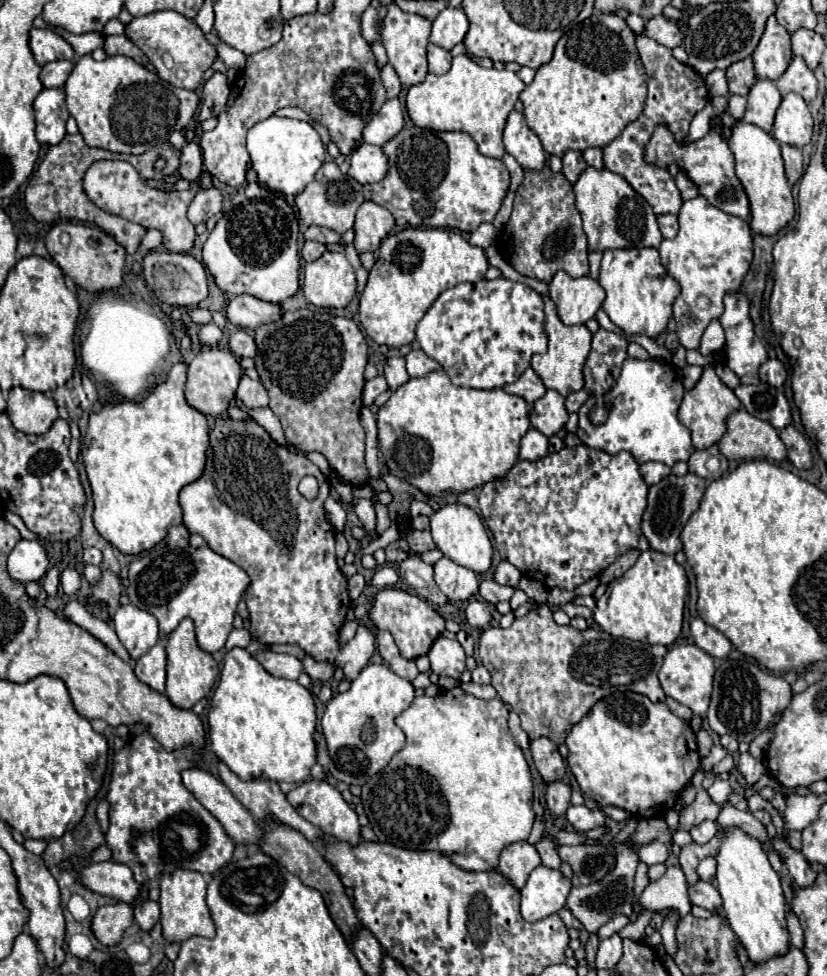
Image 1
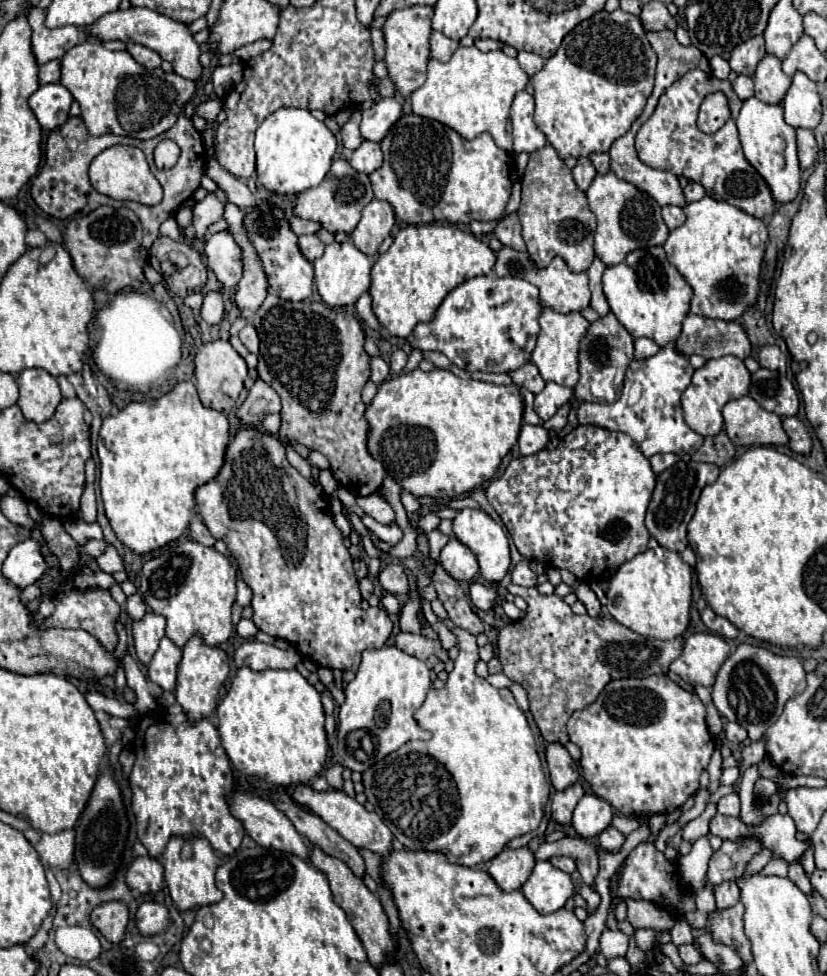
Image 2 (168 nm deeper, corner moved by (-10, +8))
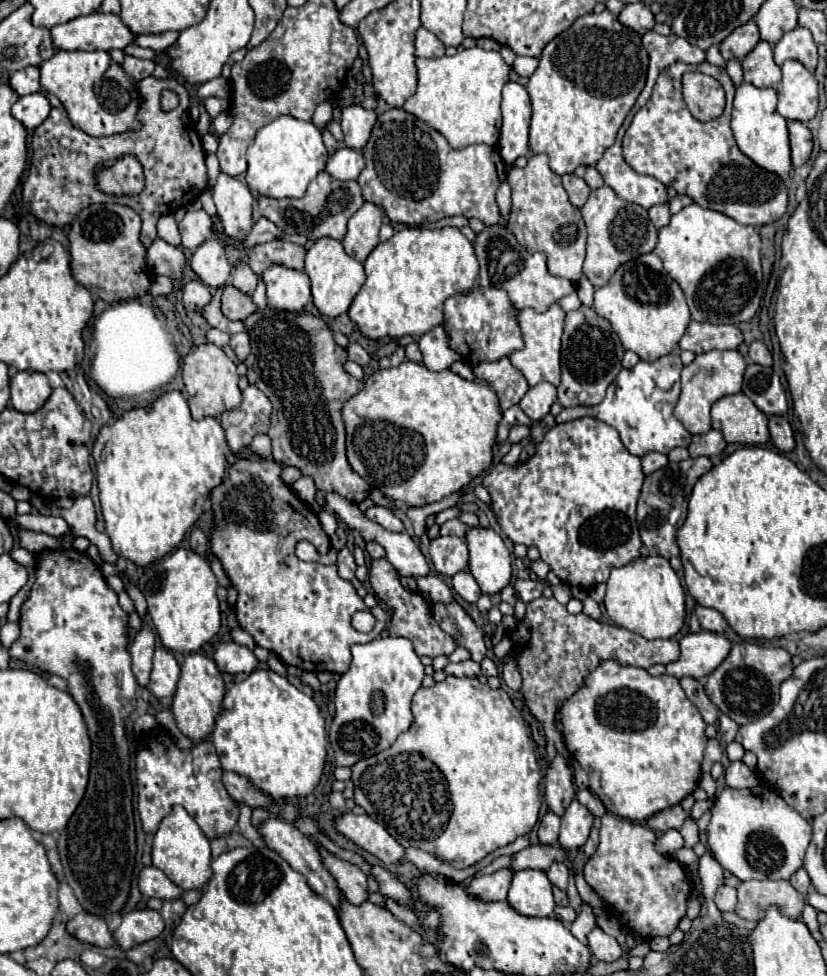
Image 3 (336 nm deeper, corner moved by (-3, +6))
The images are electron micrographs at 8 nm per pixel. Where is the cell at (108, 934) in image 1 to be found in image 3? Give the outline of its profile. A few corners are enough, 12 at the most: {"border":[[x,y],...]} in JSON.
{"border":[[87,911],[67,923],[75,939],[111,947],[105,921]]}

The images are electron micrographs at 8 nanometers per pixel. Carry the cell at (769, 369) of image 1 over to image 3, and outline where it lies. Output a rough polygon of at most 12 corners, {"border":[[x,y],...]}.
{"border":[[763,341],[749,345],[749,359],[753,363],[773,363],[772,354]]}

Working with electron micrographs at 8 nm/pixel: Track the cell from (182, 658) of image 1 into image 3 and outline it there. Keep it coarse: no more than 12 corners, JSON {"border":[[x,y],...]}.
{"border":[[211,657],[181,665],[173,715],[201,743],[223,711],[225,683]]}

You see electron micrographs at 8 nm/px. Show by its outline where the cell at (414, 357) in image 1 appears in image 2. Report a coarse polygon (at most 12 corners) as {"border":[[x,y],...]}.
{"border":[[424,351],[422,357],[434,367],[450,369],[448,357],[438,351]]}

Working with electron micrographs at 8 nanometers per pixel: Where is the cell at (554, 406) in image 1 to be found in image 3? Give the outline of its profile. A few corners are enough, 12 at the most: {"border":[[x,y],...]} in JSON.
{"border":[[551,383],[531,387],[519,401],[521,411],[539,421],[557,401]]}

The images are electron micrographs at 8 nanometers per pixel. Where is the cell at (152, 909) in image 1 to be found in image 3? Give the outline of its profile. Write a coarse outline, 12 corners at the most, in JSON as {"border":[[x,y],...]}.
{"border":[[135,909],[113,931],[127,951],[163,931],[159,911]]}

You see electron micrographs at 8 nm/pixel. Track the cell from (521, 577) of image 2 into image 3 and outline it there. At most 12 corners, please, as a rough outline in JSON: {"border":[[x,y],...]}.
{"border":[[517,579],[517,589],[523,603],[541,597],[543,585],[539,581]]}

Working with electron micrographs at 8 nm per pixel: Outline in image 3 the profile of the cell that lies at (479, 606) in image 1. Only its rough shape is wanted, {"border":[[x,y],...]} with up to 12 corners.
{"border":[[467,571],[453,575],[455,589],[467,603],[477,603],[481,589]]}

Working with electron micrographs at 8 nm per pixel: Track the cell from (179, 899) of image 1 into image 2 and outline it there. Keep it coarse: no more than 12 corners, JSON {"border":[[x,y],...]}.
{"border":[[172,837],[162,859],[178,911],[222,899],[206,839]]}

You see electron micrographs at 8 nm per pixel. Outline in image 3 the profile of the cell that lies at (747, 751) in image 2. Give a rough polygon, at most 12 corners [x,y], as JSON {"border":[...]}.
{"border":[[743,763],[727,767],[727,785],[751,789],[759,785],[757,775]]}

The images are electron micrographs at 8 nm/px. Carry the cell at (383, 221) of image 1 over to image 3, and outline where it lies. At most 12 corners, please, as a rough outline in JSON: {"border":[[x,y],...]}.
{"border":[[375,203],[349,219],[345,253],[365,261],[379,243],[383,213]]}

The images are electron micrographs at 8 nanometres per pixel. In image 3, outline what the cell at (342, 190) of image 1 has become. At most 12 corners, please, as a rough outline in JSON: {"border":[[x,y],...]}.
{"border":[[321,171],[301,199],[259,197],[283,233],[343,239],[363,205],[357,181]]}

